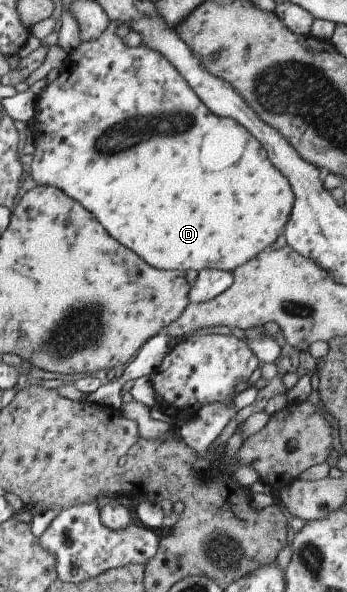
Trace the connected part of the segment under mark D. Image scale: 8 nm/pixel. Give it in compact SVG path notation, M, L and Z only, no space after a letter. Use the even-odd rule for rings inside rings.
M112 19L108 22L106 30L96 40L80 42L76 48L72 48L57 68L58 78L50 82L37 96L33 115L34 122L32 122L32 133L37 137L34 137L36 146L34 146L34 153L30 160L29 176L35 185L55 187L66 194L66 197L78 202L89 214L92 214L92 217L108 232L111 238L114 238L121 246L128 248L149 266L182 273L188 270L199 272L203 269L232 271L269 247L285 227L293 206L290 186L269 162L262 146L242 126L231 119L212 114L191 90L187 81L165 57L160 55L159 51L145 45L128 48L116 34L118 26L119 24ZM166 126L174 128L176 132L168 130L170 132L168 134L166 130L160 130Z

